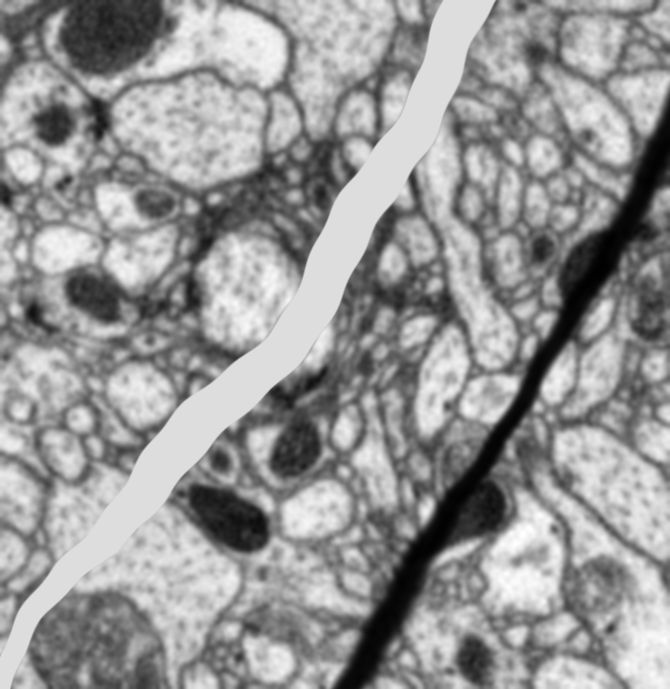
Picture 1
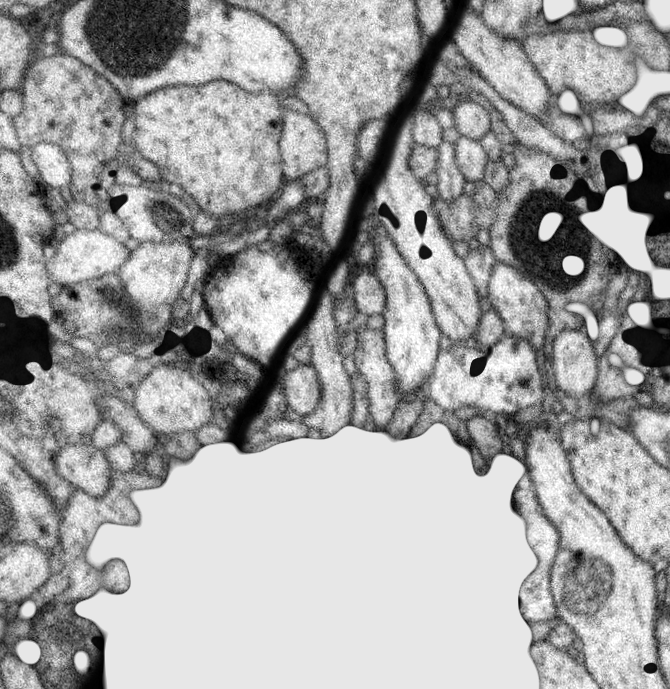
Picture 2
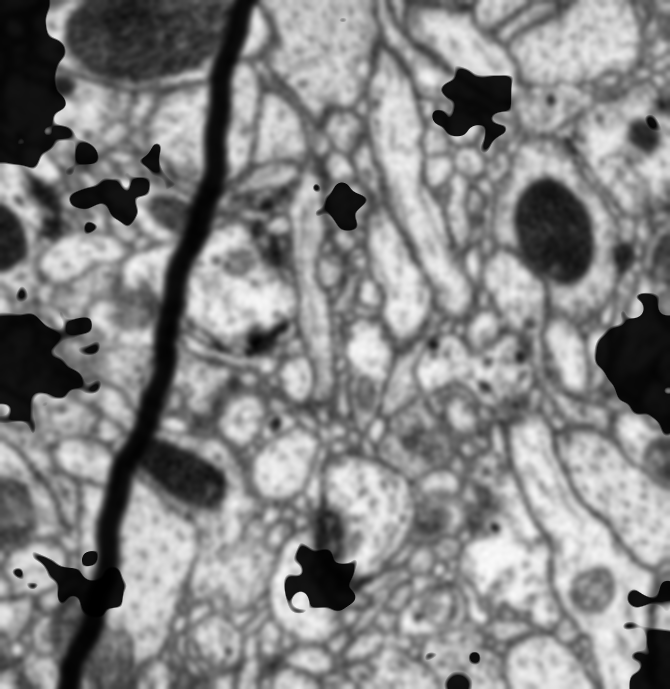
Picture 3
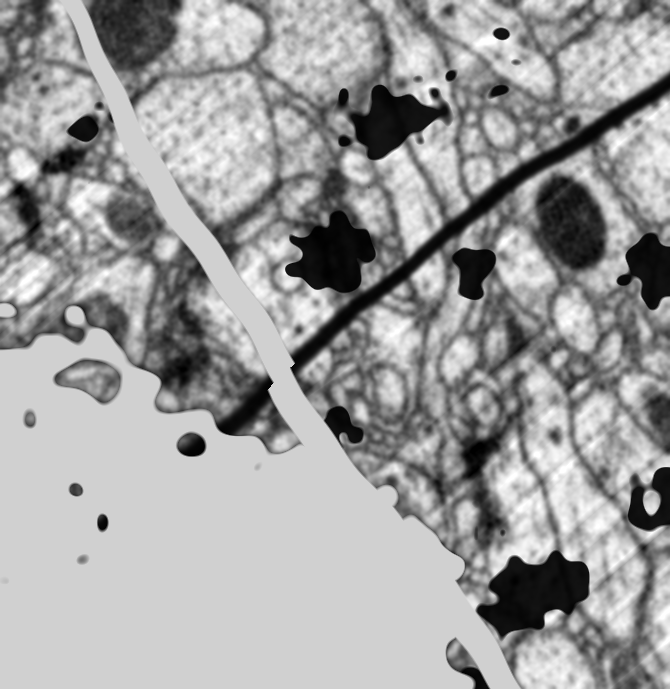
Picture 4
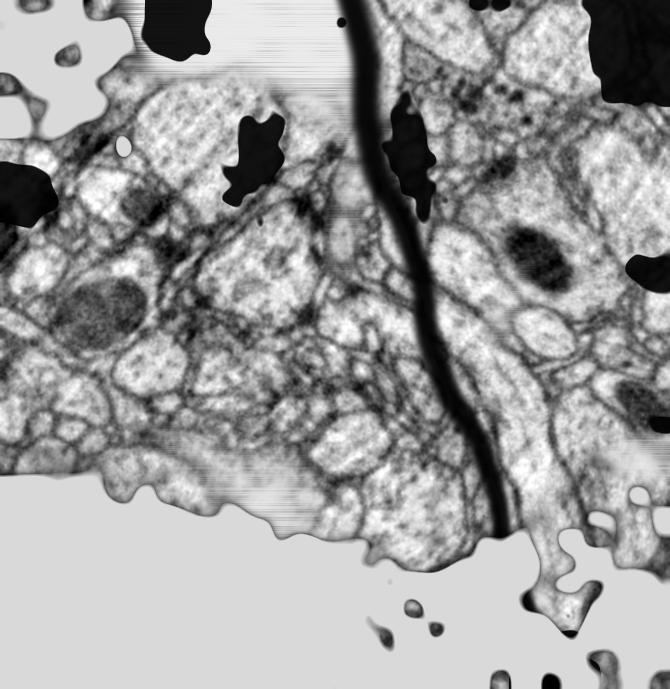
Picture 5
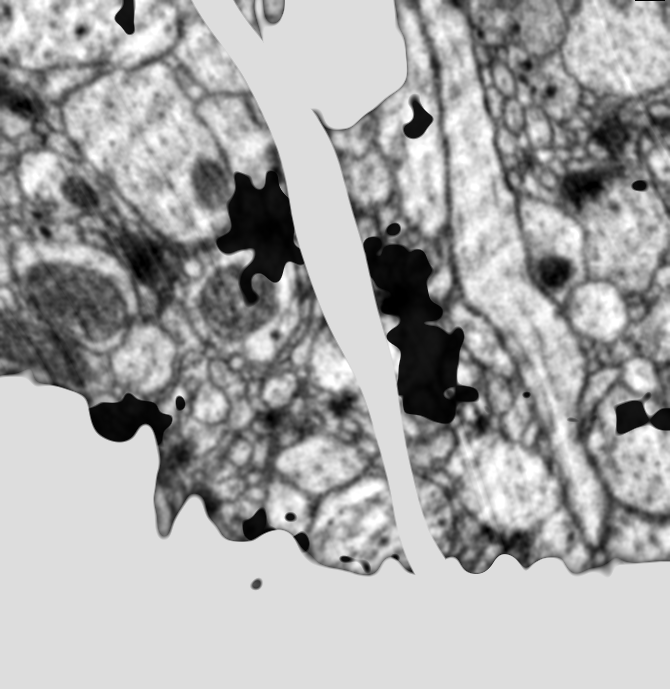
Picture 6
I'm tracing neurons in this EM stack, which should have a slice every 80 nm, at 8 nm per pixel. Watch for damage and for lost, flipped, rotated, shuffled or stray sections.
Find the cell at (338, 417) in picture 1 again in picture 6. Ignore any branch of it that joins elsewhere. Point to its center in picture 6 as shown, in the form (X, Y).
(279, 386)

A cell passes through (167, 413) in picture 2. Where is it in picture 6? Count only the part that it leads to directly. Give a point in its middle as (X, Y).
(147, 364)

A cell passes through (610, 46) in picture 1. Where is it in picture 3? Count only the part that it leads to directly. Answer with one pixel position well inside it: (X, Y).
(494, 8)

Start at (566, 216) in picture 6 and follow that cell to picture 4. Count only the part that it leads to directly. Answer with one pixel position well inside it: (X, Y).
(520, 263)

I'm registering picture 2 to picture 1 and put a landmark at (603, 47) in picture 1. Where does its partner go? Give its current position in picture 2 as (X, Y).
(524, 15)

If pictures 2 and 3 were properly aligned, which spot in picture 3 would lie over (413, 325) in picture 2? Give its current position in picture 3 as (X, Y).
(407, 316)

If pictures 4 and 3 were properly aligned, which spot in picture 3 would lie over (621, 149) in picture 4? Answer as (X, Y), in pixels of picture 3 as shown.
(598, 147)

